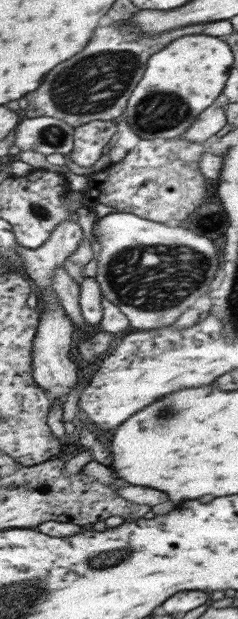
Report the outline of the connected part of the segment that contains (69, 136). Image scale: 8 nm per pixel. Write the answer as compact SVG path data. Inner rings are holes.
M50 117L24 118L16 127L16 146L22 151L36 151L44 157L70 155L75 147L76 128L68 122Z

